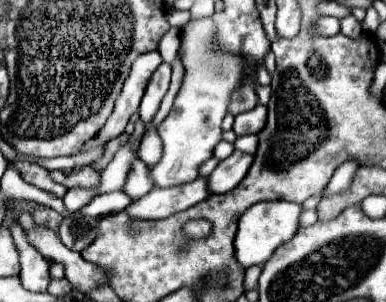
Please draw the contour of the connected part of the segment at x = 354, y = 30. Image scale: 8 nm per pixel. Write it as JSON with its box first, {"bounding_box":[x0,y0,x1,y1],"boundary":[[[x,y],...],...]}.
{"bounding_box":[341,16,363,40],"boundary":[[[347,16],[347,18],[341,20],[341,34],[357,40],[357,38],[361,38],[363,30],[361,30],[361,24],[353,16]]]}

